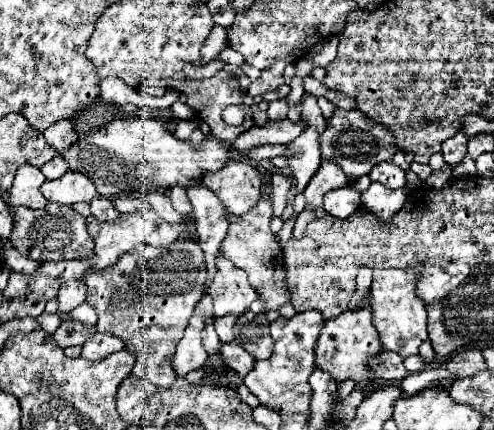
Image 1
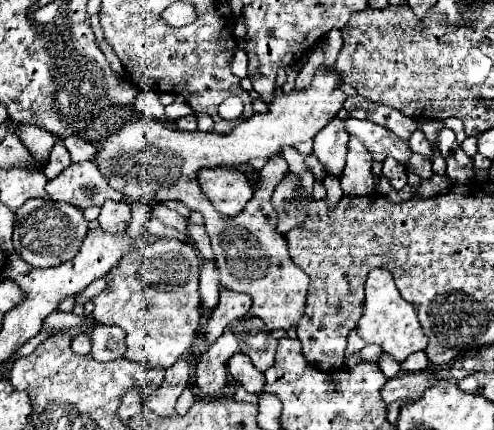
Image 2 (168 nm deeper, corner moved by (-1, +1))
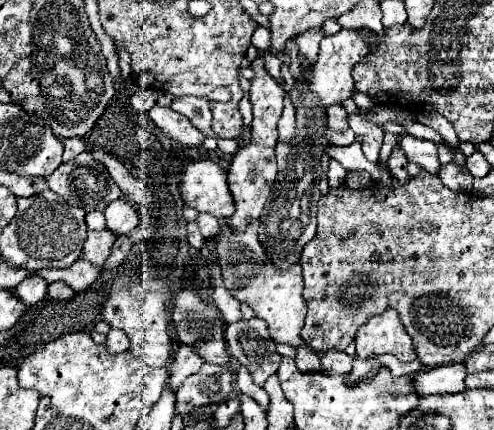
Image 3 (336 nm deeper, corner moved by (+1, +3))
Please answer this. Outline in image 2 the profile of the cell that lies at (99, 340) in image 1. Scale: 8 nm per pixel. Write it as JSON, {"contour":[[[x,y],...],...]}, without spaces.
{"contour":[[[98,324],[92,332],[92,352],[90,356],[98,362],[108,362],[114,358],[124,356],[126,346],[124,346],[124,332],[118,326],[102,326]]]}

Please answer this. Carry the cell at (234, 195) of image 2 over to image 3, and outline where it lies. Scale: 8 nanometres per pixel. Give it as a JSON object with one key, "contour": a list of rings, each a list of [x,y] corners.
{"contour":[[[210,160],[190,162],[184,168],[180,194],[184,204],[198,212],[208,212],[216,218],[228,218],[234,214],[234,198],[226,172]]]}

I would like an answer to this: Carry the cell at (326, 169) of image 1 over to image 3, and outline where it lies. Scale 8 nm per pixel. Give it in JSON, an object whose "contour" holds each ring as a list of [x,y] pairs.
{"contour":[[[332,106],[332,110],[328,110],[328,128],[336,132],[344,132],[348,128],[346,112],[342,106]]]}

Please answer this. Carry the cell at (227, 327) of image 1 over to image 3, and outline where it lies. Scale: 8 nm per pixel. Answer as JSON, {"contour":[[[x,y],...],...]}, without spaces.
{"contour":[[[204,362],[204,366],[188,376],[176,392],[176,414],[190,414],[196,406],[218,404],[232,392],[232,368],[226,364]]]}

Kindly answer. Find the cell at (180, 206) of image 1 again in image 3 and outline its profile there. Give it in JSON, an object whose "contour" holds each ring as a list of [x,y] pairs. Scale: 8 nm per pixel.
{"contour":[[[198,214],[196,224],[206,239],[212,239],[216,236],[216,230],[220,230],[220,222],[212,214]]]}

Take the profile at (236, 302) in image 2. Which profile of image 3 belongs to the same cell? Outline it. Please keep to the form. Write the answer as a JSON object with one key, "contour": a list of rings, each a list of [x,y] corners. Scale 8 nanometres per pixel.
{"contour":[[[180,346],[176,350],[172,366],[170,366],[168,386],[172,386],[172,392],[176,392],[180,388],[180,382],[184,382],[184,378],[188,378],[188,374],[196,374],[196,370],[200,370],[202,364],[204,364],[204,358],[196,350],[196,346]]]}

